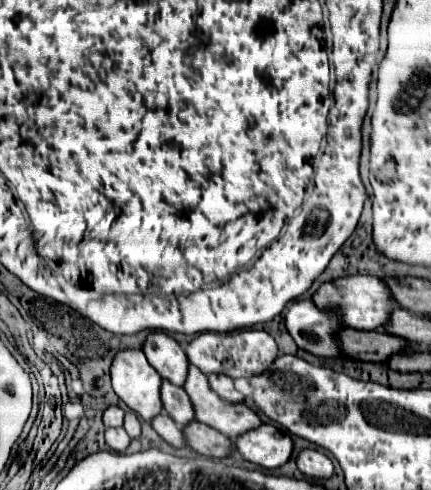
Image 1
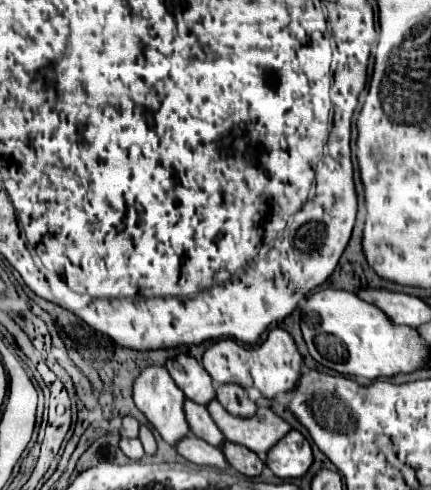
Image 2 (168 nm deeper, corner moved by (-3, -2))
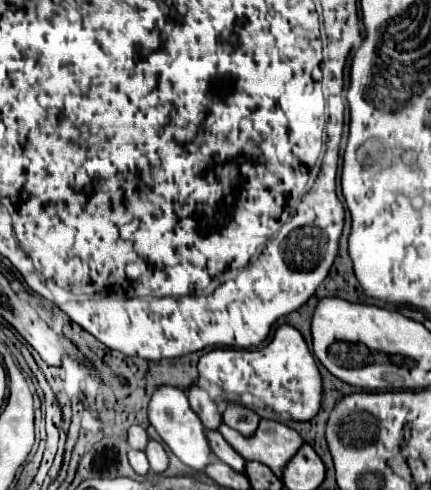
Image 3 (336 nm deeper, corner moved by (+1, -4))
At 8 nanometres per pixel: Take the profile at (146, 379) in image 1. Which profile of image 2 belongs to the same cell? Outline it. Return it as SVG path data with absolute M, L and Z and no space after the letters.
M148 366L144 368L138 378L134 380L132 386L132 398L136 408L148 418L148 422L160 432L160 436L168 442L168 444L176 444L178 438L184 438L190 434L190 428L186 424L184 412L182 412L182 402L184 402L184 394L182 390L174 384L174 380L170 378L170 374L166 372L164 366Z

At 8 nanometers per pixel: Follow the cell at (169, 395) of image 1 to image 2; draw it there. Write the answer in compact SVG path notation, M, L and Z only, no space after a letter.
M184 400L184 414L194 436L206 440L212 446L220 446L224 442L224 436L218 430L218 426L214 426L214 420L210 418L206 406L200 406L192 400Z

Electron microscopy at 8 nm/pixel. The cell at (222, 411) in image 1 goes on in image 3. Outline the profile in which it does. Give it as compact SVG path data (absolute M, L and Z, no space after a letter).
M260 420L258 432L254 432L254 436L250 438L238 436L238 432L234 432L226 424L222 424L220 434L248 462L266 464L276 474L282 472L288 460L294 458L300 446L304 444L304 440L296 430L274 420Z

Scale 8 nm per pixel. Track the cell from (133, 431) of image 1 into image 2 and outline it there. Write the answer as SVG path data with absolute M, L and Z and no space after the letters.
M144 424L140 426L138 438L140 438L140 442L142 442L146 454L154 454L154 452L156 452L156 440L154 440L154 436L152 436L152 432L150 432L148 426L144 426Z

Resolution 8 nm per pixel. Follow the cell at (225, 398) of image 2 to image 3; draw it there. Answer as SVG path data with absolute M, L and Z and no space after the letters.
M234 402L226 404L222 418L224 418L224 424L238 430L242 436L252 436L258 428L258 422L260 422L260 416L256 412L248 410L240 404L234 404Z

